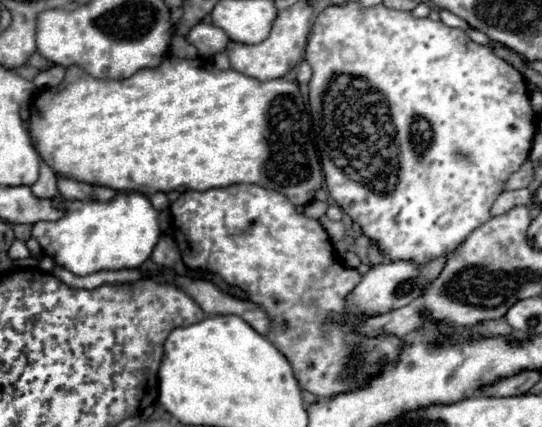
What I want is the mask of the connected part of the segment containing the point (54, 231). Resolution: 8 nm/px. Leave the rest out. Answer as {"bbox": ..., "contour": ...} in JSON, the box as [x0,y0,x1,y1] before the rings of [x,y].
{"bbox":[32,192,158,276],"contour":[[[132,192],[118,194],[110,202],[68,202],[68,214],[56,222],[36,222],[32,236],[38,240],[42,250],[50,254],[58,266],[88,276],[100,270],[124,270],[142,266],[158,238],[158,212],[150,204],[148,196]]]}

